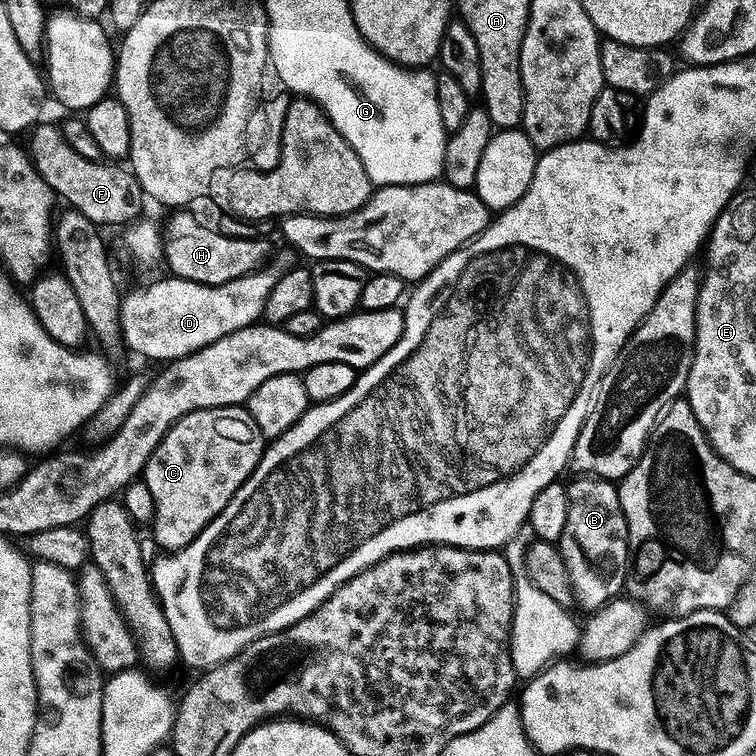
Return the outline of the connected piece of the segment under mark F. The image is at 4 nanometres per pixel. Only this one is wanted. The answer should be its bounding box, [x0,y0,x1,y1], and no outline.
[29,125,146,228]

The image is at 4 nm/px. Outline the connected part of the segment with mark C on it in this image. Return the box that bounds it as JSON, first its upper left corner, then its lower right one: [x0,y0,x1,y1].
[142,407,266,554]

